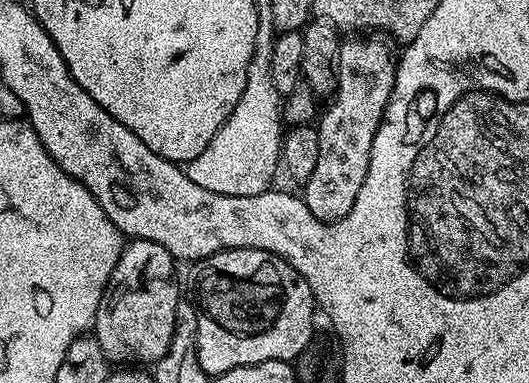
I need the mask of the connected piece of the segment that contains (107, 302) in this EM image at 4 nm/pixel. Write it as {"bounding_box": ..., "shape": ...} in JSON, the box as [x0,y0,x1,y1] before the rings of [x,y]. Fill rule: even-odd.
{"bounding_box":[94,239,182,365],"shape":[[[132,239],[121,251],[112,280],[98,305],[94,324],[94,337],[98,345],[102,345],[102,353],[106,353],[109,364],[155,365],[168,352],[174,338],[176,310],[182,301],[180,287],[176,284],[176,267],[177,260],[173,259],[171,253],[149,239]]]}

